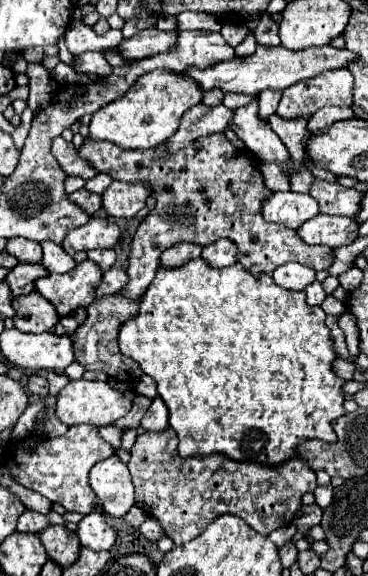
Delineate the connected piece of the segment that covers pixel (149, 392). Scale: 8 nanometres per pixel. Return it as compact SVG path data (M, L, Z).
M143 374L135 385L135 391L146 397L154 398L157 396L156 382L150 376Z

